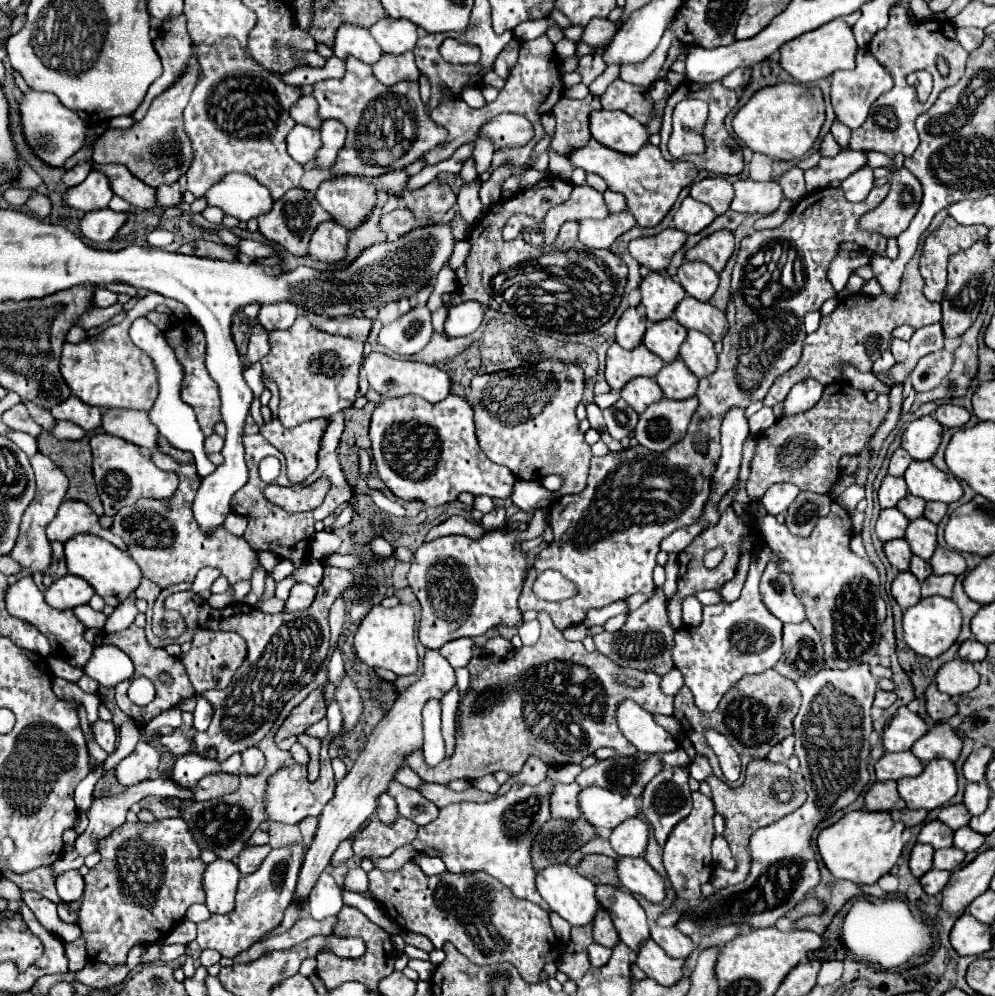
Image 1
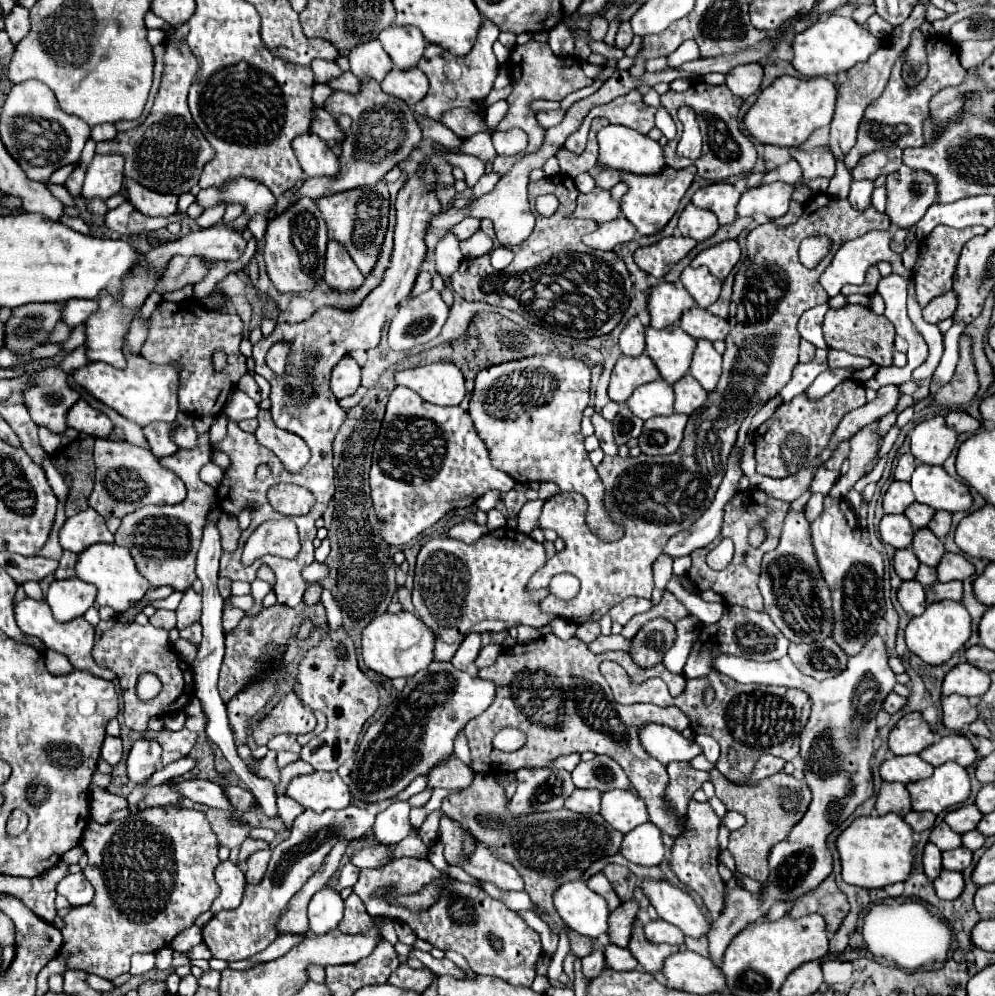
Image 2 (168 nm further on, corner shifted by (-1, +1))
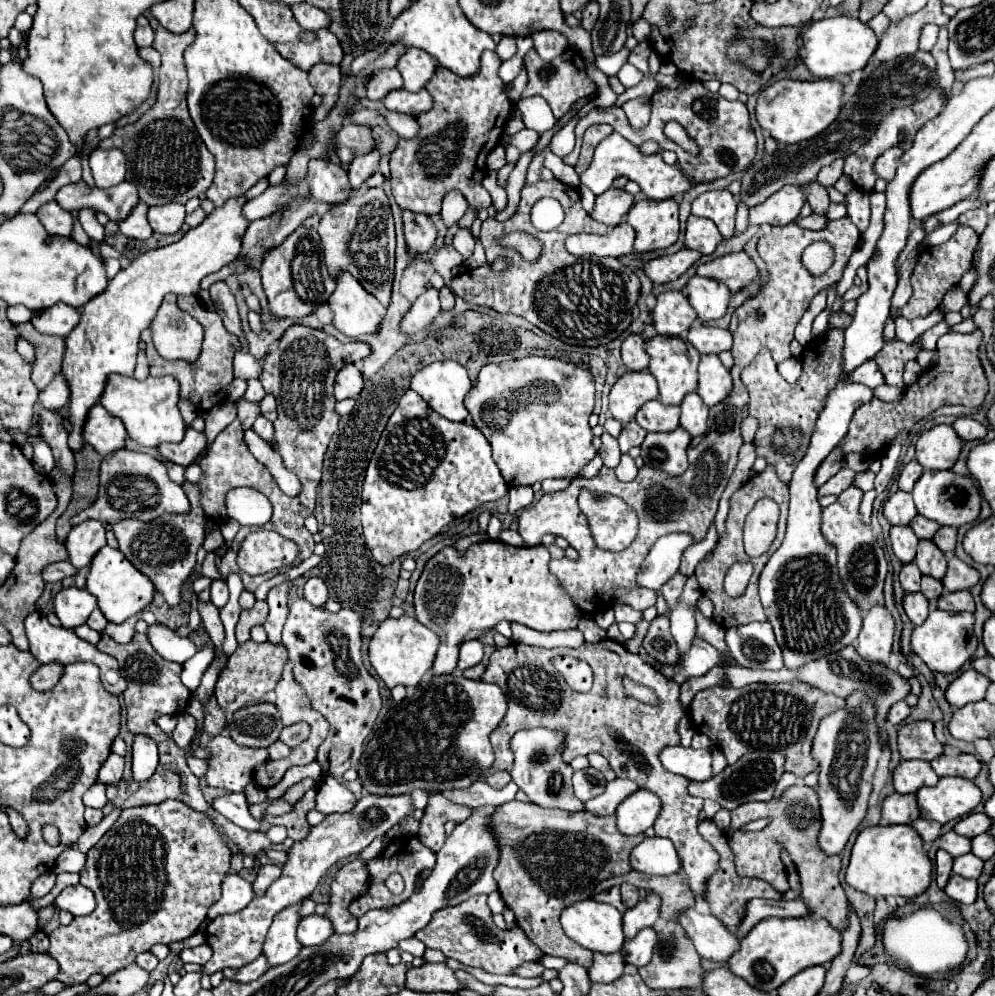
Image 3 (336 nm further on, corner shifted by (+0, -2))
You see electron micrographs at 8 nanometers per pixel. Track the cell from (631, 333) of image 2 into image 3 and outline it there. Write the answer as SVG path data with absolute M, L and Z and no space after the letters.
M630 334L622 344L622 362L630 372L640 372L648 368L648 354L644 350L644 340L638 334Z

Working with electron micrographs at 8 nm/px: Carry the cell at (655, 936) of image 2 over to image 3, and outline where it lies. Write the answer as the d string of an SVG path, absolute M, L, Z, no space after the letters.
M644 928L638 936L634 936L632 940L626 940L624 948L622 948L622 958L626 964L632 964L636 968L642 968L650 962L652 958L652 950L658 942L658 936L654 932L654 928Z

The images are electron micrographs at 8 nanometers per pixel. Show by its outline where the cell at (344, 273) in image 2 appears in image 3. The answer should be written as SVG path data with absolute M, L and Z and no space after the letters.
M340 274L336 278L336 290L328 300L334 312L334 326L346 336L376 334L386 308L364 288L352 274Z

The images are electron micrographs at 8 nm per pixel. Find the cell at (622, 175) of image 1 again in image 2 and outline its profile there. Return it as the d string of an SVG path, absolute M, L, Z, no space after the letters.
M691 165L685 169L665 167L661 173L655 173L655 175L635 175L629 171L619 171L619 175L621 175L621 183L629 187L627 195L623 195L621 199L623 215L637 227L641 235L653 235L661 231L669 223L669 219L675 215L681 197L685 195L685 191L689 189L689 185L693 183L697 175L697 169L693 169Z

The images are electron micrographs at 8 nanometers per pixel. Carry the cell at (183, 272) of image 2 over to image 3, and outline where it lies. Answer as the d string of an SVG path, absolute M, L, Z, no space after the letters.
M174 294L164 298L150 330L158 354L166 360L186 360L192 364L200 356L204 328L188 312L178 308Z

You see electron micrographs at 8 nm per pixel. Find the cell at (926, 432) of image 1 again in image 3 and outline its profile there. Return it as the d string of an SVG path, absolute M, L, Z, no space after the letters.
M938 424L918 438L916 460L924 470L950 470L962 452L962 444L952 426Z

